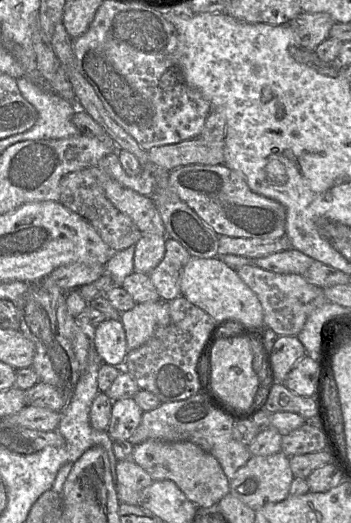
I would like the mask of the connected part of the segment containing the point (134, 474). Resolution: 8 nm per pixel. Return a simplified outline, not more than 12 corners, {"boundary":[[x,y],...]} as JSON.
{"boundary":[[117,460],[121,503],[139,505],[152,477],[133,460]]}

